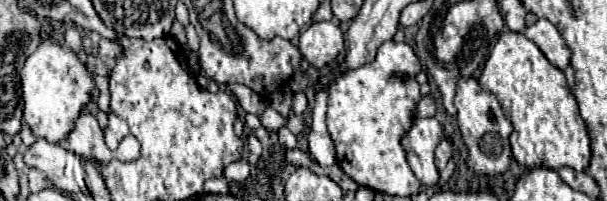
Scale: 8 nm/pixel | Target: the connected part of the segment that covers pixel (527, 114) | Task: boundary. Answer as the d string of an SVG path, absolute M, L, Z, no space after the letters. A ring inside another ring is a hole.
M521 32L501 34L485 62L479 84L483 90L495 94L507 110L515 128L511 134L513 156L521 166L537 168L541 164L553 170L563 166L585 170L589 166L591 138L565 74L527 36Z

